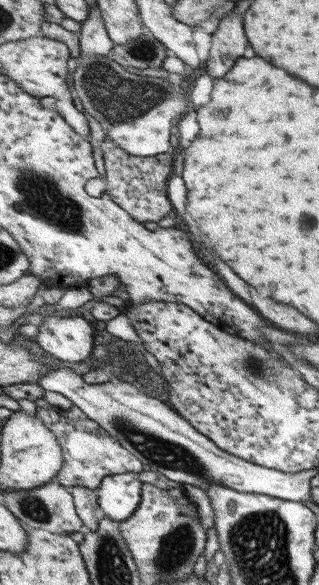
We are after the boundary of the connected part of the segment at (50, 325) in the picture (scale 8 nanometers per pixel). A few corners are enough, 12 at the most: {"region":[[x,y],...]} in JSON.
{"region":[[50,313],[36,337],[68,363],[91,359],[96,331],[81,315]]}

